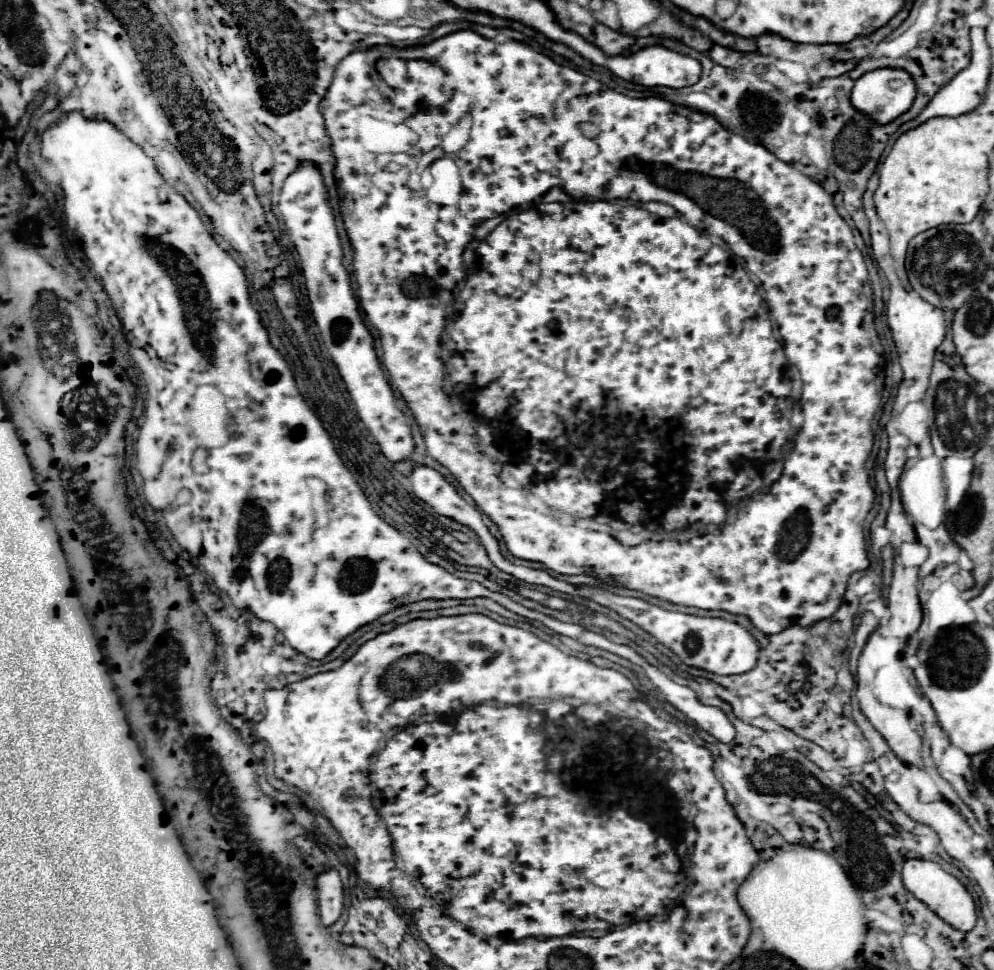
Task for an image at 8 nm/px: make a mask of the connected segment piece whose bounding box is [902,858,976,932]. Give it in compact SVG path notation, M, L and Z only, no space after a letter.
M922 858L906 860L902 866L902 882L918 900L922 900L930 910L934 910L950 926L954 926L962 932L968 932L976 926L974 898L964 888L964 884L958 878L954 878L952 874L948 874L940 864L930 862L930 860L922 860Z

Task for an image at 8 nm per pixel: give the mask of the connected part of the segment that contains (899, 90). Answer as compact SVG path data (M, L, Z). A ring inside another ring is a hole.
M900 68L870 70L856 80L854 90L852 90L852 104L860 112L868 114L872 120L876 120L880 124L888 124L894 118L898 118L900 114L904 114L912 106L914 98L916 98L916 82L906 70L900 70Z

